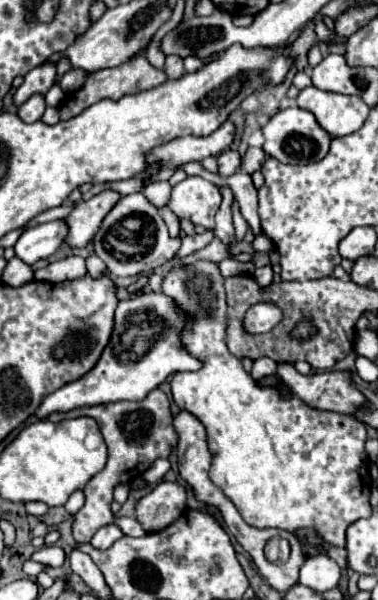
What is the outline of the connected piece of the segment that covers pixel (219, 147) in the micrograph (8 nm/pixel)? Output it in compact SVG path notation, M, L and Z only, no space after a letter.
M225 121L217 131L213 131L211 135L205 137L197 137L197 135L187 135L187 137L177 137L171 139L163 145L157 145L155 149L151 149L145 155L145 181L143 187L153 183L153 175L157 175L165 163L167 169L177 169L189 161L201 161L209 155L219 155L223 153L223 149L227 149L233 143L233 133L235 127L231 121Z

